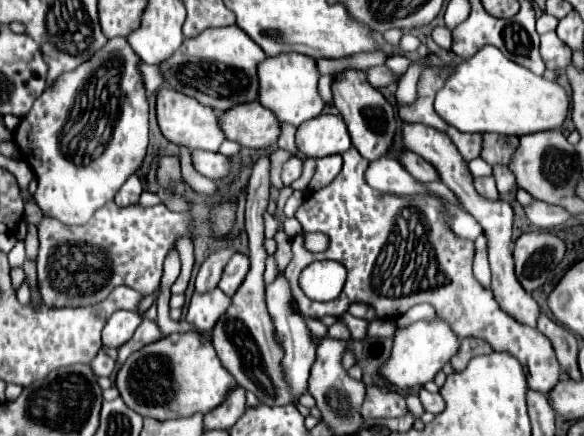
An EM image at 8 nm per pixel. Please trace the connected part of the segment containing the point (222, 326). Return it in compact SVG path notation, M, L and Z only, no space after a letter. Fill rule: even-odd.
M264 156L254 164L250 182L248 182L248 198L246 198L246 234L248 234L248 246L250 246L250 270L236 290L236 294L230 298L228 310L218 318L216 326L212 328L212 344L222 360L222 364L234 374L238 386L244 390L250 390L258 396L262 404L268 406L284 406L290 404L292 398L286 390L286 382L282 382L282 370L278 370L278 358L282 358L282 350L278 350L278 342L274 342L274 328L270 326L270 316L266 314L266 302L264 302L264 262L266 262L266 250L264 250L264 222L262 212L268 206L268 180L270 160Z

